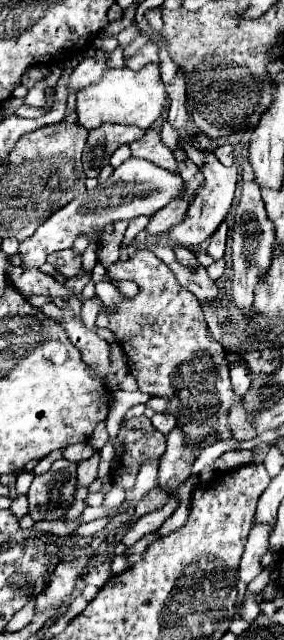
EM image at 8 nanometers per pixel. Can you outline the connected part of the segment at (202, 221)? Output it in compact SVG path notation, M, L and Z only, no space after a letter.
M205 151L205 163L199 167L205 181L201 185L199 197L197 201L193 201L191 209L185 213L185 219L175 225L173 229L169 229L169 239L179 245L179 247L197 247L199 243L203 243L207 237L211 237L215 233L215 229L219 227L219 223L225 219L231 203L233 203L233 195L235 195L235 187L237 187L237 167L225 167L221 165L221 161L217 161L217 157L209 151Z

